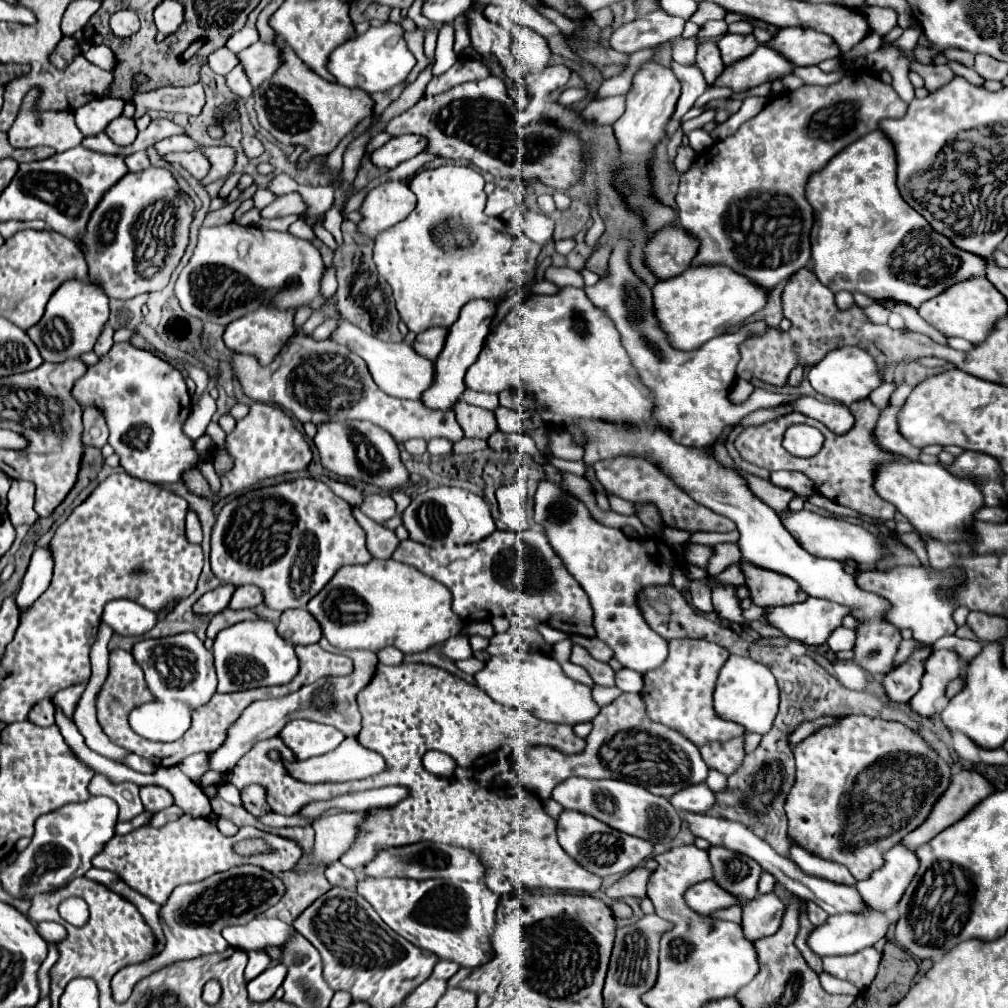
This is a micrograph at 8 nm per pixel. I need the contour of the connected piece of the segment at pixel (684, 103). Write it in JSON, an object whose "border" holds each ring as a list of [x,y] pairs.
{"border":[[[672,62],[672,72],[678,76],[678,80],[682,84],[682,94],[678,98],[678,104],[676,104],[676,110],[670,118],[670,122],[666,124],[666,134],[668,136],[672,136],[680,128],[680,118],[694,106],[696,98],[700,94],[704,94],[704,90],[706,90],[706,82],[702,80],[702,72],[698,72],[698,68],[680,66],[680,64]]]}

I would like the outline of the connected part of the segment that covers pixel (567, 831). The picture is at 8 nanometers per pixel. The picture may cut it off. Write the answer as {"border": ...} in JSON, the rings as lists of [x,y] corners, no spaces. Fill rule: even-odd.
{"border":[[[564,810],[558,818],[558,842],[574,860],[578,860],[582,866],[586,866],[596,876],[610,876],[610,874],[632,870],[652,854],[650,842],[638,840],[636,836],[622,834],[602,824],[596,818],[590,818],[586,814],[572,812],[572,810]]]}

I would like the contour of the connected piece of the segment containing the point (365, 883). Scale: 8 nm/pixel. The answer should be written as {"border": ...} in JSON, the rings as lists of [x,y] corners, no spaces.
{"border":[[[366,876],[358,882],[358,894],[372,904],[378,916],[394,932],[410,940],[414,946],[438,954],[442,960],[474,968],[486,964],[494,954],[490,946],[490,932],[494,928],[498,896],[480,882]]]}

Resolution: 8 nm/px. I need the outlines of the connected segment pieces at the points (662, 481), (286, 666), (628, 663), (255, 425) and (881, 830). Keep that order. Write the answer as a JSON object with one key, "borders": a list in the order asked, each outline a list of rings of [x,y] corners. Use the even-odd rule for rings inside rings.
{"borders":[[[[604,458],[594,464],[598,482],[612,494],[628,500],[628,502],[642,502],[642,504],[654,504],[662,516],[662,524],[668,528],[680,528],[688,532],[732,532],[736,530],[736,524],[720,516],[716,512],[710,512],[710,508],[694,502],[686,492],[682,492],[668,476],[664,476],[658,468],[644,460],[632,460],[632,458]],[[690,526],[694,530],[690,530]]],[[[246,620],[222,630],[214,640],[212,654],[220,694],[286,684],[294,678],[294,674],[298,674],[298,658],[294,646],[280,638],[276,626],[268,620]]],[[[542,480],[538,484],[536,506],[538,512],[534,520],[546,528],[554,552],[558,552],[570,574],[590,598],[596,636],[614,650],[614,658],[624,668],[640,674],[658,668],[666,660],[668,642],[650,630],[636,604],[636,594],[644,586],[668,584],[672,568],[678,566],[676,554],[660,540],[632,540],[620,528],[606,528],[594,522],[586,506],[564,492],[556,482]]],[[[254,402],[246,418],[236,422],[236,428],[226,436],[226,452],[234,458],[234,466],[220,476],[220,490],[214,492],[208,480],[200,474],[198,468],[190,468],[182,474],[182,482],[186,484],[188,492],[208,498],[212,504],[218,504],[222,498],[236,494],[240,490],[250,490],[254,484],[266,478],[282,476],[288,472],[302,472],[310,460],[312,452],[304,440],[304,436],[292,426],[292,418],[278,410],[276,406]]],[[[846,716],[834,728],[824,728],[794,748],[796,784],[784,805],[788,836],[810,852],[838,860],[856,880],[866,880],[884,864],[884,852],[916,830],[932,812],[938,798],[950,786],[952,766],[912,728],[896,720]]]]}

